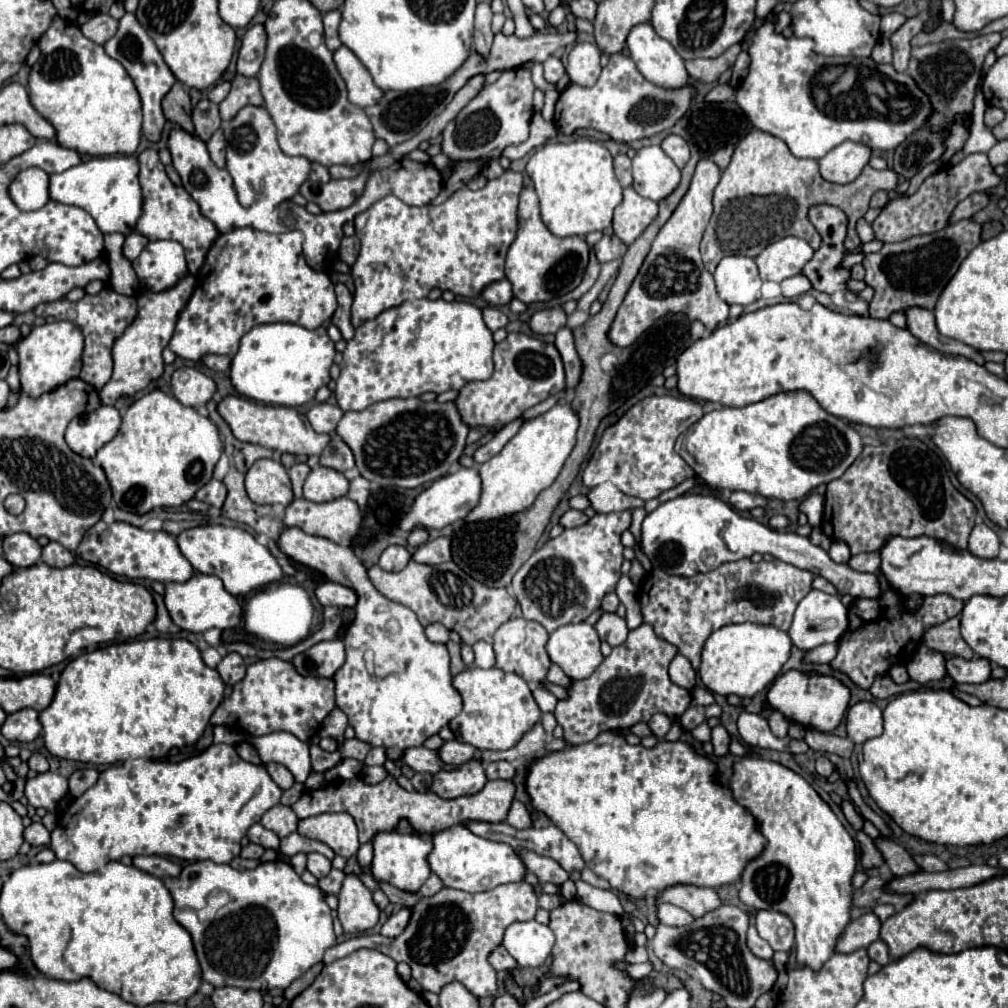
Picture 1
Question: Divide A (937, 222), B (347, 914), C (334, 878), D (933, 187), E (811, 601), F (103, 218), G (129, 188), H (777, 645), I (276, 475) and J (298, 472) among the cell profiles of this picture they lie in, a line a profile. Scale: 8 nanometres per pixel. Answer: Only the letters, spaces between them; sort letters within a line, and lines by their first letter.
A D
B
C
E
F G
H
I
J

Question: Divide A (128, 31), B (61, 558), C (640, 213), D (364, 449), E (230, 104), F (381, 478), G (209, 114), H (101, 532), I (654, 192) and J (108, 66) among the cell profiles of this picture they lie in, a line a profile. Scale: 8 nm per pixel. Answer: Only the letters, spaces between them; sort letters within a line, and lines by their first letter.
A
B
C
D F
E
G
H
I
J

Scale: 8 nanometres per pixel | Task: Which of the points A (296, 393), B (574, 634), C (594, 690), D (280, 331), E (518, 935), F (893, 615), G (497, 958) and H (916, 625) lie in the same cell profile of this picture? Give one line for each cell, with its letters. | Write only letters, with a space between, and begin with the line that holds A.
A D
B
C
E
F H
G

